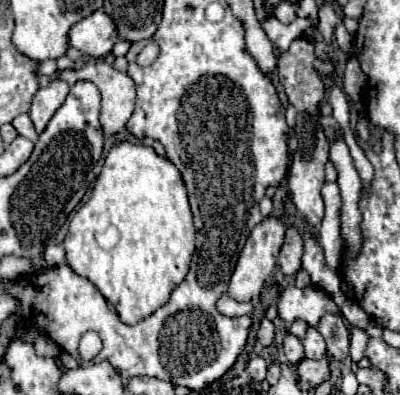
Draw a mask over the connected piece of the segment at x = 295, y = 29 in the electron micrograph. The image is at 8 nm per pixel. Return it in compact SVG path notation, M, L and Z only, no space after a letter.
M268 16L262 20L262 26L264 26L268 38L276 44L276 48L286 50L294 38L302 36L302 32L312 26L312 22L308 22L308 18L296 18L290 24L282 24L274 16Z

